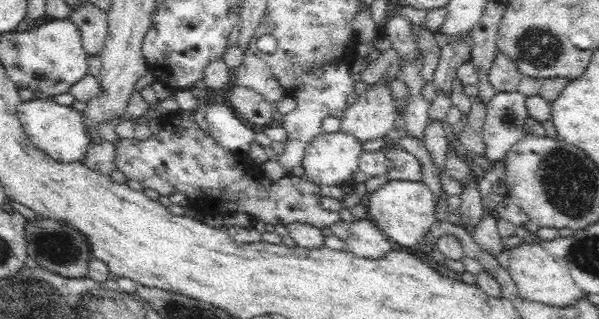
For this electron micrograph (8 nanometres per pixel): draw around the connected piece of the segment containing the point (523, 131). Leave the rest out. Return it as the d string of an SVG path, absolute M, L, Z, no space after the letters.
M518 89L495 93L485 105L485 111L484 156L495 163L501 162L518 141L530 134L525 125L530 117L526 95Z

